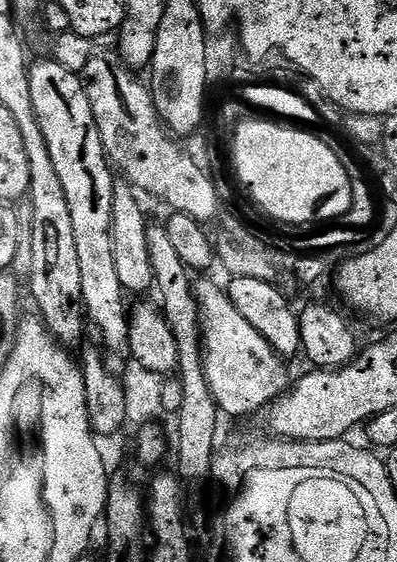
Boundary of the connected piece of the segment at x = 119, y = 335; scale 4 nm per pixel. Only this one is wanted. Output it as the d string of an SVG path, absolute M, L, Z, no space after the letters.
M48 59L48 61L39 61L32 64L29 68L29 91L33 95L33 109L37 111L37 123L41 123L41 133L45 135L45 143L49 146L49 155L53 158L53 165L57 167L57 177L61 179L61 185L65 187L65 197L68 199L69 211L73 219L73 234L74 244L77 247L78 266L81 267L81 295L83 296L83 307L85 310L85 317L88 322L99 332L98 340L101 342L102 348L105 350L106 360L109 362L110 368L119 371L123 365L123 357L128 356L129 353L129 327L131 326L131 319L129 316L128 298L121 285L121 281L117 277L116 260L113 259L113 201L115 195L115 187L117 184L116 174L113 172L113 166L107 160L107 153L103 150L101 143L101 135L97 131L97 119L93 119L93 107L89 103L89 95L87 94L87 86L84 78L73 70L67 70L58 61Z

